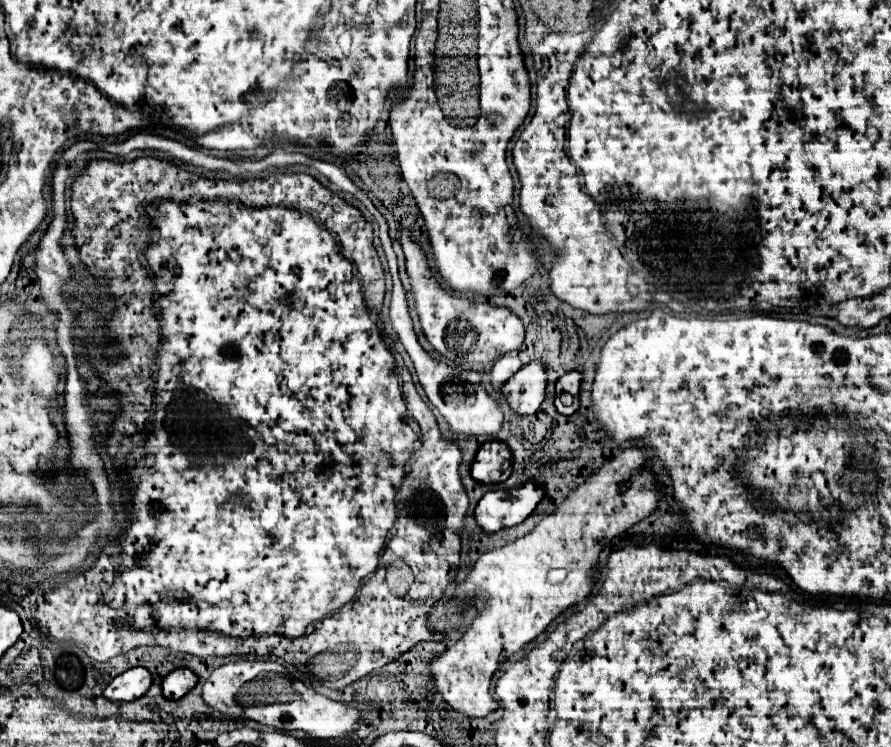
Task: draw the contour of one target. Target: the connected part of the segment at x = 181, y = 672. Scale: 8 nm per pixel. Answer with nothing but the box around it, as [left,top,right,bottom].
[162,669,198,699]

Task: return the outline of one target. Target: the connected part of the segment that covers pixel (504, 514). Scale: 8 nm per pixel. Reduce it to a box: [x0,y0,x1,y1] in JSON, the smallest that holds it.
[474,483,544,533]

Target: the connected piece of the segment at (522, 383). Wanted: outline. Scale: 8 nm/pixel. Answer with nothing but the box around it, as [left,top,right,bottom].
[502,361,546,415]

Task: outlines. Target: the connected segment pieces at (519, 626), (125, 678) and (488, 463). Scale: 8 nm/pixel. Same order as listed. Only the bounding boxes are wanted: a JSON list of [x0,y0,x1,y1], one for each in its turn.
[[430,449,658,717],[104,667,152,701],[472,441,512,485]]

